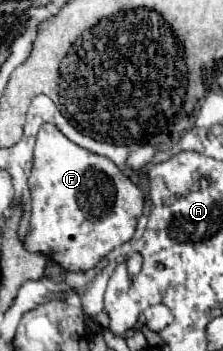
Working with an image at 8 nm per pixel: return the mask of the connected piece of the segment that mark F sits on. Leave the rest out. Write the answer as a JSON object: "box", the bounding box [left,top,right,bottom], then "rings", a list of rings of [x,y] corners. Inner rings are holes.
{"box":[24,123,144,271],"rings":[[[44,123],[36,137],[34,165],[28,177],[30,189],[30,231],[24,239],[24,247],[32,253],[42,253],[56,261],[66,271],[88,271],[98,265],[112,249],[128,243],[142,217],[144,193],[134,185],[108,157],[96,155],[74,141],[70,141],[56,125]]]}

